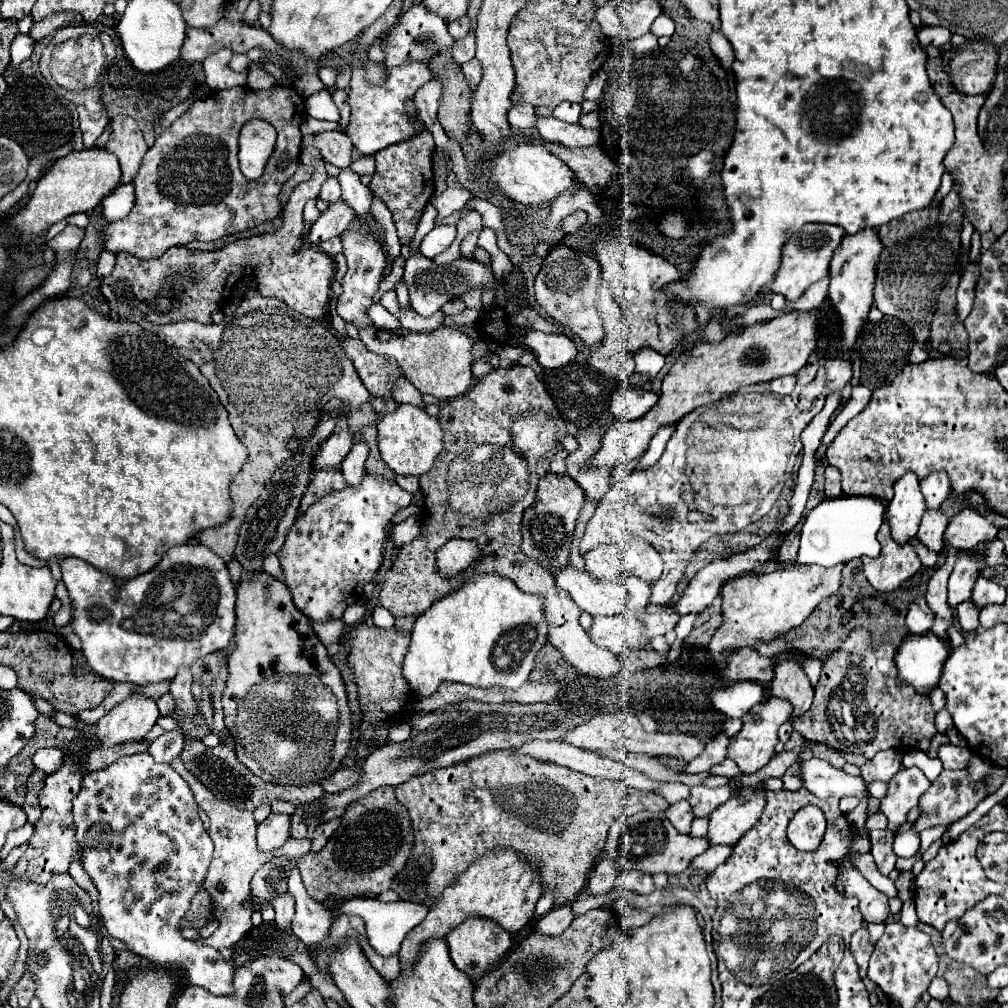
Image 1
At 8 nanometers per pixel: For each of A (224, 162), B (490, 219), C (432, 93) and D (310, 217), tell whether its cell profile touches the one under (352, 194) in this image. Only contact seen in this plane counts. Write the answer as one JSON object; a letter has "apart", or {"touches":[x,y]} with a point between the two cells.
{"A":"apart","B":"apart","C":"apart","D":"apart"}

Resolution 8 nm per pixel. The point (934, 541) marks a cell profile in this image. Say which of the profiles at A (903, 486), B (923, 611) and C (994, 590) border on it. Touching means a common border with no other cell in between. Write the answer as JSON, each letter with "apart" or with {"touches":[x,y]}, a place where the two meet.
{"A":{"touches":[920,522]},"B":"apart","C":"apart"}

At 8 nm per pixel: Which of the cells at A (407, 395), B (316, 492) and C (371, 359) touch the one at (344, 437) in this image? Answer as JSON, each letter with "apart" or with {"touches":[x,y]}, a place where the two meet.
{"A":"apart","B":{"touches":[326,467]},"C":"apart"}

